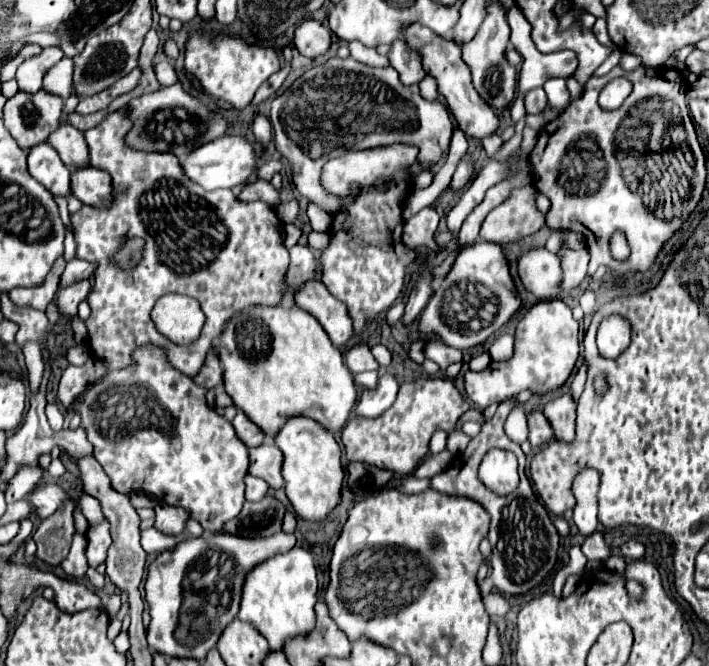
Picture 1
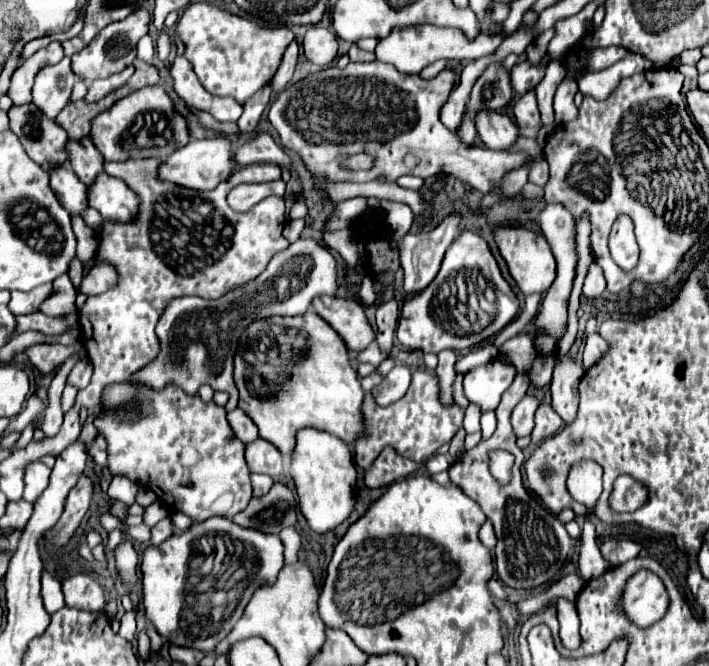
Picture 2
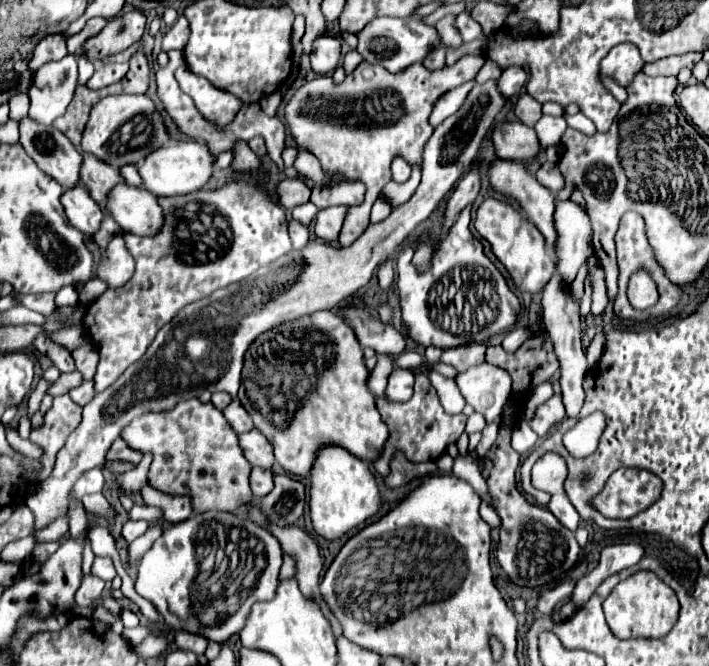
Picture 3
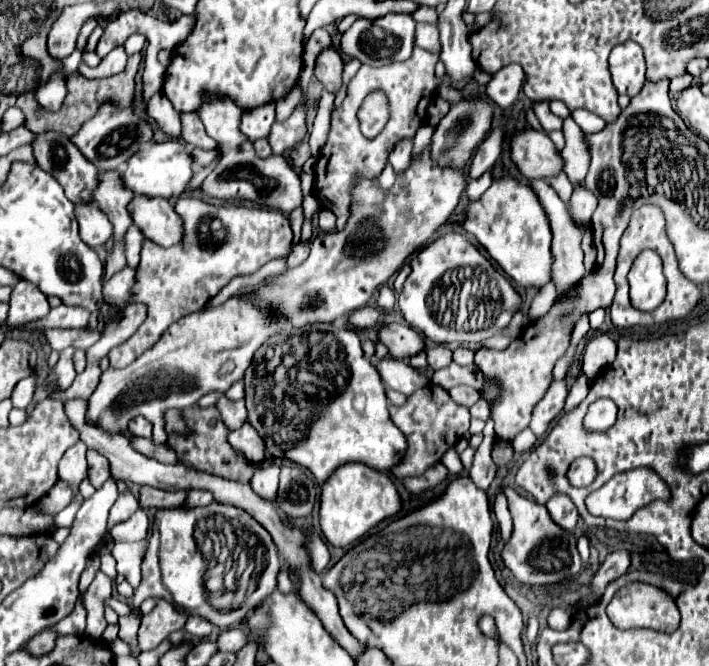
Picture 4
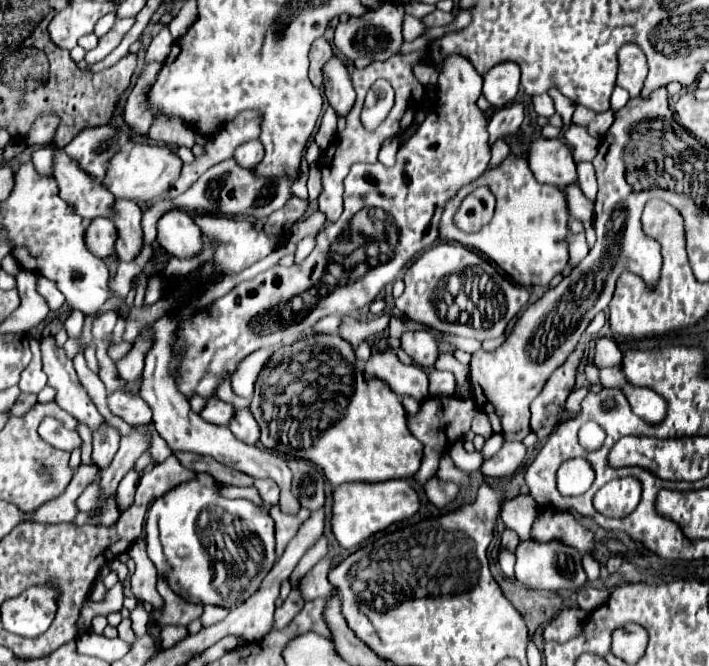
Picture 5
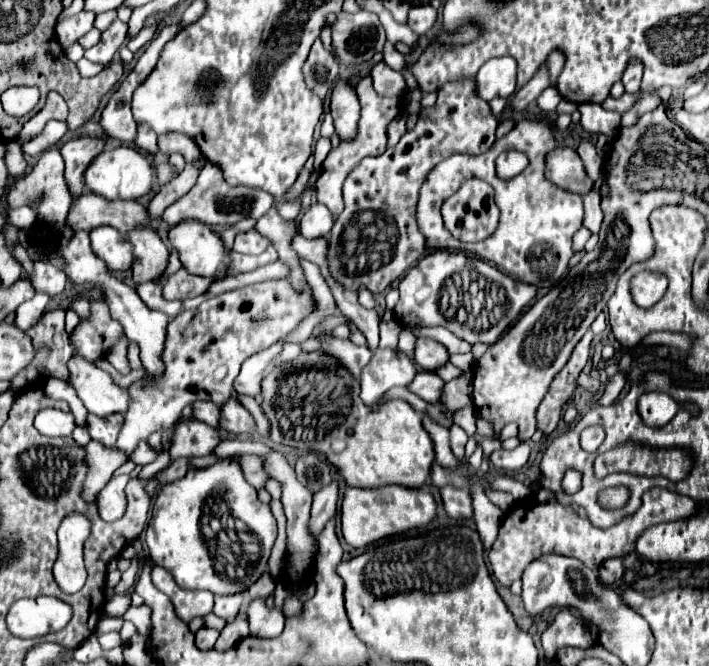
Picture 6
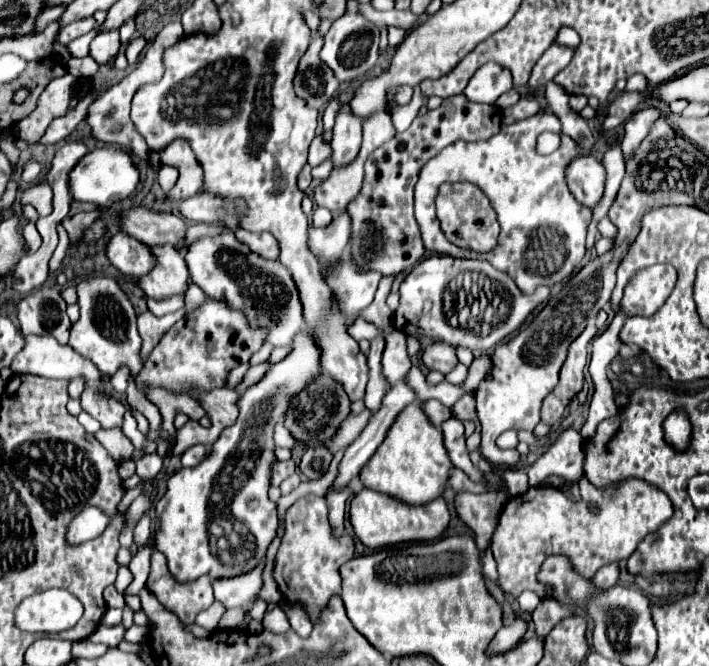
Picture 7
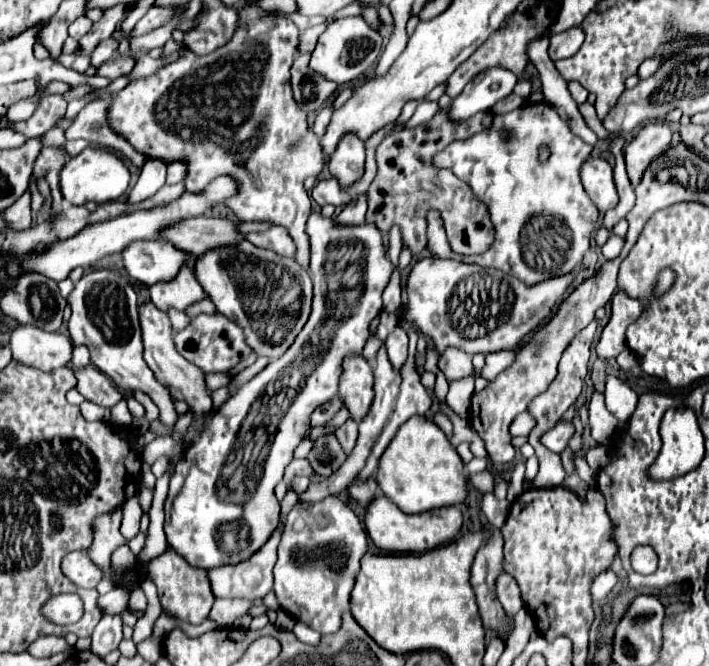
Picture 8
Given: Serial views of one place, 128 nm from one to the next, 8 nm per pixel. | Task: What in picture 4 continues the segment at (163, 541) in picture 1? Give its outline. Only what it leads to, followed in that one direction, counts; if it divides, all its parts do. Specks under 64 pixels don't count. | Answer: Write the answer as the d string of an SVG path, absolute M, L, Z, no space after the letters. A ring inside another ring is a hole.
M140 508L132 518L128 518L122 524L116 524L110 534L112 534L114 542L136 542L136 540L142 540L148 536L148 526L150 526L148 516Z

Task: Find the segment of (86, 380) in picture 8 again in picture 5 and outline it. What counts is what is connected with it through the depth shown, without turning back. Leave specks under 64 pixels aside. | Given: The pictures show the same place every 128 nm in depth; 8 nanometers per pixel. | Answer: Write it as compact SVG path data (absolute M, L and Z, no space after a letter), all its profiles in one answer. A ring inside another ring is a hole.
M104 424L104 432L94 432L94 438L92 438L92 462L100 468L100 470L106 470L108 464L112 462L114 454L116 454L116 448L118 448L118 442L120 442L120 434Z

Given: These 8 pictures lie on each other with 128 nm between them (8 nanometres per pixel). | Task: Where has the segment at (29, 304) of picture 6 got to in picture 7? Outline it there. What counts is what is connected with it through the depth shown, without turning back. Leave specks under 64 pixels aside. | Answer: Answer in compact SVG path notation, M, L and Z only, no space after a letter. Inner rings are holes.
M62 222L58 224L57 231L59 236L59 243L49 261L49 273L56 273L60 268L62 260L65 256L65 252L69 246L68 235L62 225Z

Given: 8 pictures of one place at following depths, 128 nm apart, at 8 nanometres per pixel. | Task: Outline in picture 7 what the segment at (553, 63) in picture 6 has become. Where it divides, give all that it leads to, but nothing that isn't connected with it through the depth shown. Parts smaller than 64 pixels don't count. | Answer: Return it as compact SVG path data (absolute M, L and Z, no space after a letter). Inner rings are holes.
M562 28L558 38L556 38L556 44L558 46L568 46L568 48L574 46L576 48L580 44L580 36L574 30L570 30L570 28Z

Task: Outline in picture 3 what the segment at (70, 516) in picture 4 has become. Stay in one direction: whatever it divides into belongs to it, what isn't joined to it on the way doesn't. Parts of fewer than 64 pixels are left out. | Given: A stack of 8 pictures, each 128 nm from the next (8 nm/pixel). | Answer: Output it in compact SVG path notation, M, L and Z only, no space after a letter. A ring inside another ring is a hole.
M58 518L56 522L52 522L50 526L46 526L44 530L40 530L36 534L36 540L38 542L54 542L54 540L60 540L62 536L68 534L68 518Z

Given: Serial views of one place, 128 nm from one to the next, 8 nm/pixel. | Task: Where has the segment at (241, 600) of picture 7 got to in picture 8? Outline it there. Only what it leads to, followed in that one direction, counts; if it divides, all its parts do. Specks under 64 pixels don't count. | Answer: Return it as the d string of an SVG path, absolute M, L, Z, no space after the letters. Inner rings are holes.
M276 530L270 540L250 558L236 566L214 568L208 572L216 598L264 598L272 590L272 568L282 530Z

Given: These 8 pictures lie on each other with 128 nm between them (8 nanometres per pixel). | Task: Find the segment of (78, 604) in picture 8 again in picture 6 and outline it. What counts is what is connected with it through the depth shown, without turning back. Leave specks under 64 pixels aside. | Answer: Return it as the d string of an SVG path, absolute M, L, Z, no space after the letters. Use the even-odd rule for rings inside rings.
M48 596L16 600L6 616L8 628L20 628L20 638L38 638L50 632L58 632L64 628L64 624L68 624L68 620L68 604Z

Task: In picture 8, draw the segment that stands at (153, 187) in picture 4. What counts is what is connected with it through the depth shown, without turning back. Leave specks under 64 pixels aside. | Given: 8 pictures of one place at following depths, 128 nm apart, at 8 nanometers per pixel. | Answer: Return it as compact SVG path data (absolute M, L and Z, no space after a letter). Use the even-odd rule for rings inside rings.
M106 148L82 150L78 156L70 158L68 164L64 164L64 168L60 172L62 194L64 194L66 202L70 202L74 206L82 206L86 202L96 202L96 204L114 202L128 190L128 184L130 184L128 168L114 152L110 152Z

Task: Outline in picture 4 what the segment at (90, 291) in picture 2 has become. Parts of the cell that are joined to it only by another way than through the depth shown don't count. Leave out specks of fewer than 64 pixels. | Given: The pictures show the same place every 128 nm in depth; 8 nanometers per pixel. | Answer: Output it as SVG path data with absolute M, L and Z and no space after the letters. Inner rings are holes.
M132 226L128 228L128 232L124 234L124 254L126 254L126 266L136 268L136 264L140 262L140 244L144 242L144 234Z

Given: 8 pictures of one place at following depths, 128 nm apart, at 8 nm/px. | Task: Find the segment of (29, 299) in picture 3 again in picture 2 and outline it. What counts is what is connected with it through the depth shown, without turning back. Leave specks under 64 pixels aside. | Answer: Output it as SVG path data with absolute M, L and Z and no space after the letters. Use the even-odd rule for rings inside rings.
M62 274L54 280L54 290L52 296L40 306L40 312L50 316L50 318L60 318L74 312L77 308L75 305L76 290L68 274Z

